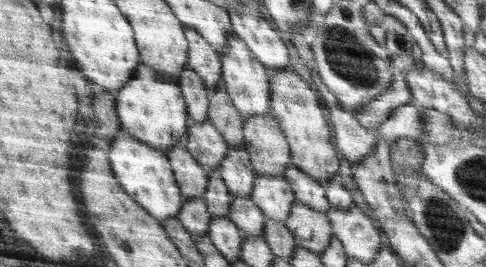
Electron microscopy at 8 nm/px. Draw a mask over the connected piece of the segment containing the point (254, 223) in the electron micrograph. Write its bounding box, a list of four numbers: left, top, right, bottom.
[227,197,266,238]

